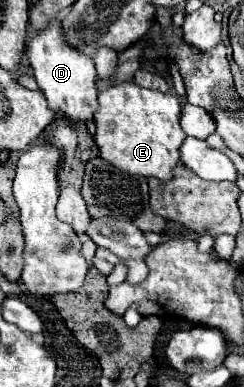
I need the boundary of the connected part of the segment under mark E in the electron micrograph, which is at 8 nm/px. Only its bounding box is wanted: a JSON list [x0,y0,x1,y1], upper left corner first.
[94,81,186,181]

